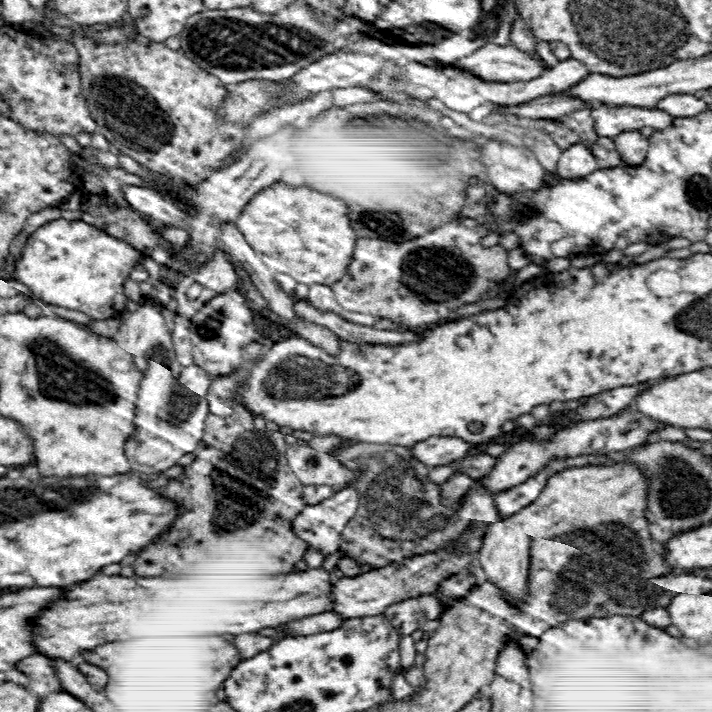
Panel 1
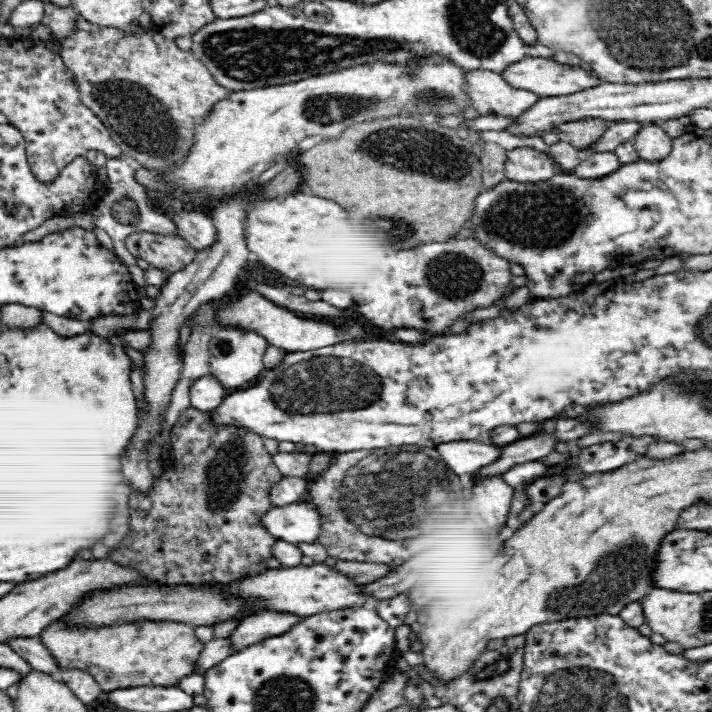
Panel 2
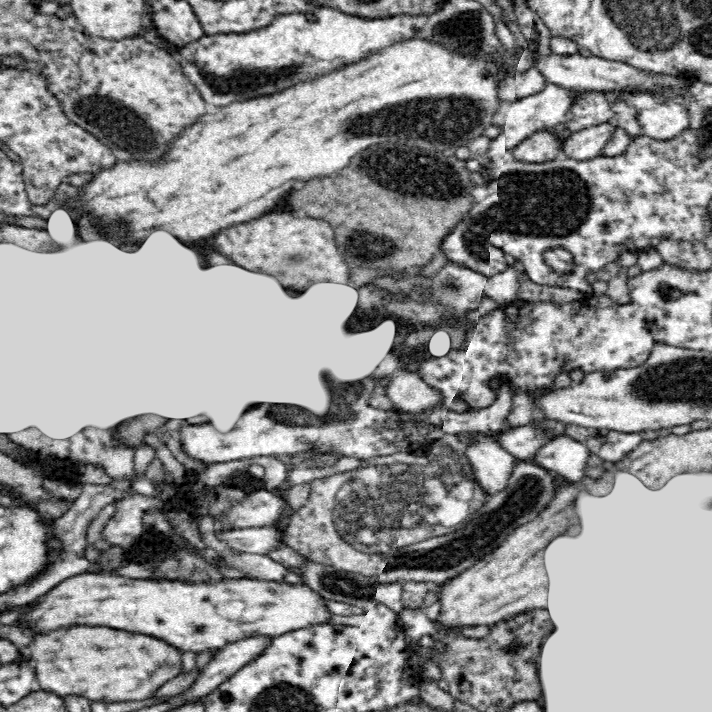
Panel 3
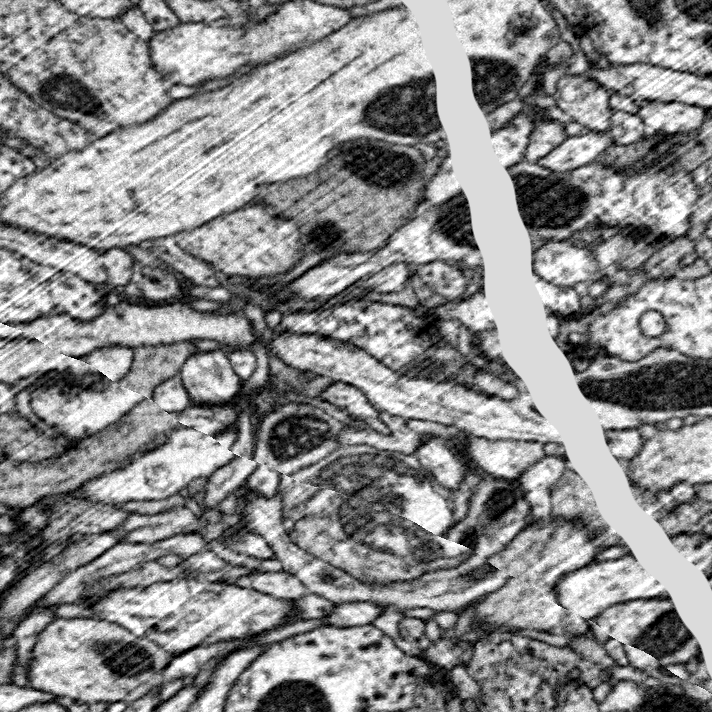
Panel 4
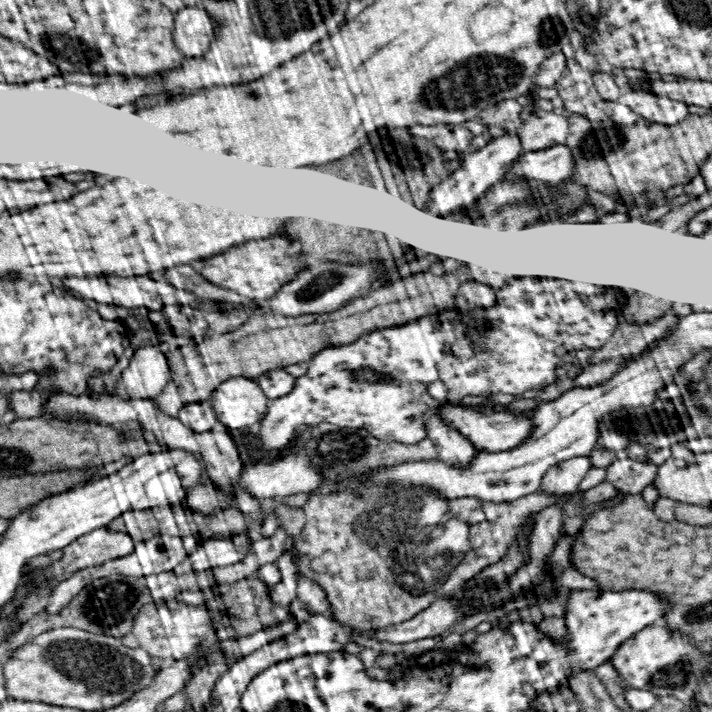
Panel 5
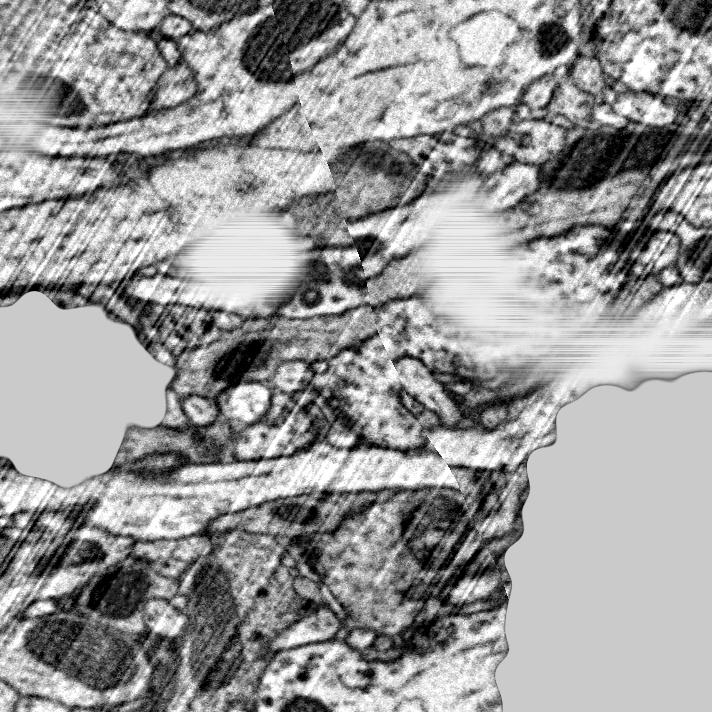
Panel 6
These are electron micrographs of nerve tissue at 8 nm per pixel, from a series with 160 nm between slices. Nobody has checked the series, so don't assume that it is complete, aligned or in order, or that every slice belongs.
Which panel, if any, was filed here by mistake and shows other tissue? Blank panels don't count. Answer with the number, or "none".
none

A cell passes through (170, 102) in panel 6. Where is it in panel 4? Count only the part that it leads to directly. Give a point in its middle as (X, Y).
(191, 53)

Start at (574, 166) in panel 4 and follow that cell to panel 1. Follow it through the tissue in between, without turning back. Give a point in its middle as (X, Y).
(609, 121)

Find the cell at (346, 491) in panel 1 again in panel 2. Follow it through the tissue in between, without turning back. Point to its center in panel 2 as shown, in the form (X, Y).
(299, 522)

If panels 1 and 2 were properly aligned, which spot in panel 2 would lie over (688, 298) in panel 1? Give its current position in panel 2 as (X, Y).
(704, 305)

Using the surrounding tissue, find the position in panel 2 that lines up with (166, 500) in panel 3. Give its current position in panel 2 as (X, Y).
(170, 485)

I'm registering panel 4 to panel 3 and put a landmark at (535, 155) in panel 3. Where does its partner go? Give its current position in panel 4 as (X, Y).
(538, 152)

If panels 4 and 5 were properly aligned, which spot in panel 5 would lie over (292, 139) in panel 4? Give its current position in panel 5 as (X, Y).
(326, 120)

